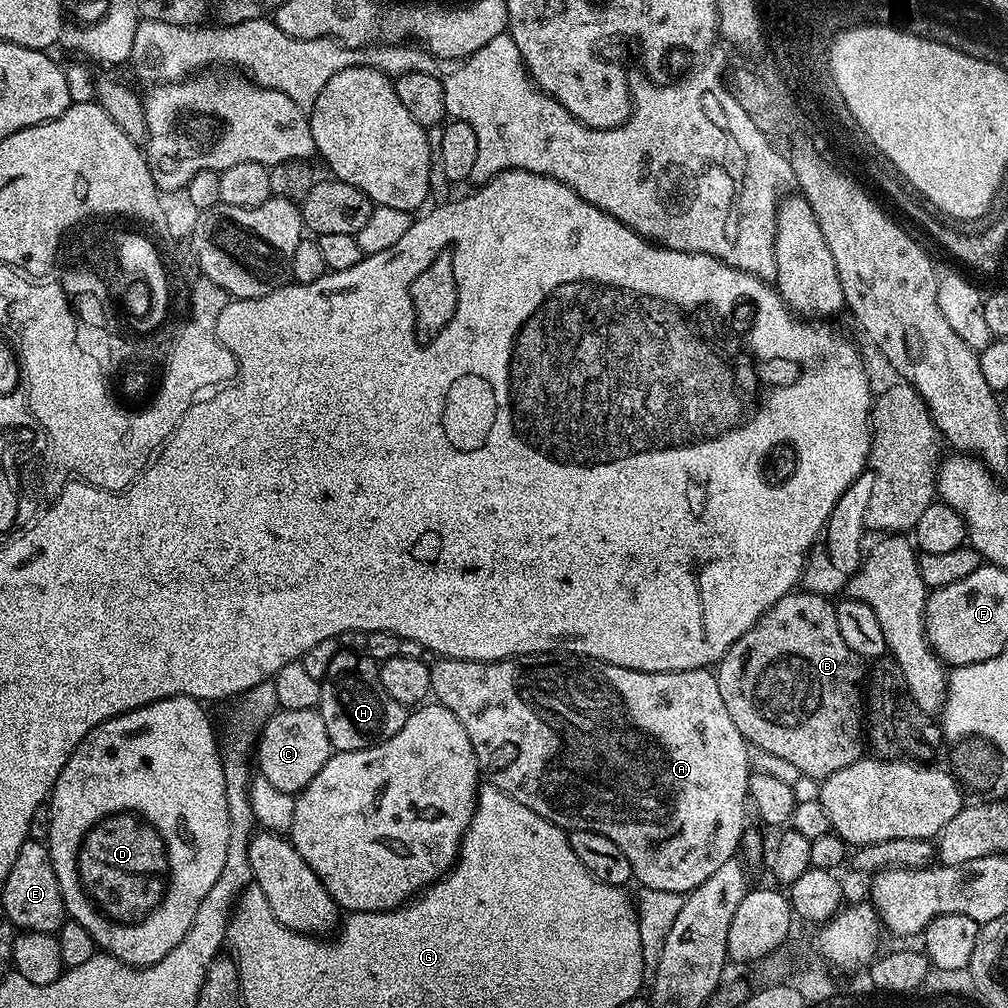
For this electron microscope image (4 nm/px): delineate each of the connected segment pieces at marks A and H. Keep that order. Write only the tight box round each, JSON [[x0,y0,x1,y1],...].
[[431,652,754,894],[318,651,409,752]]

